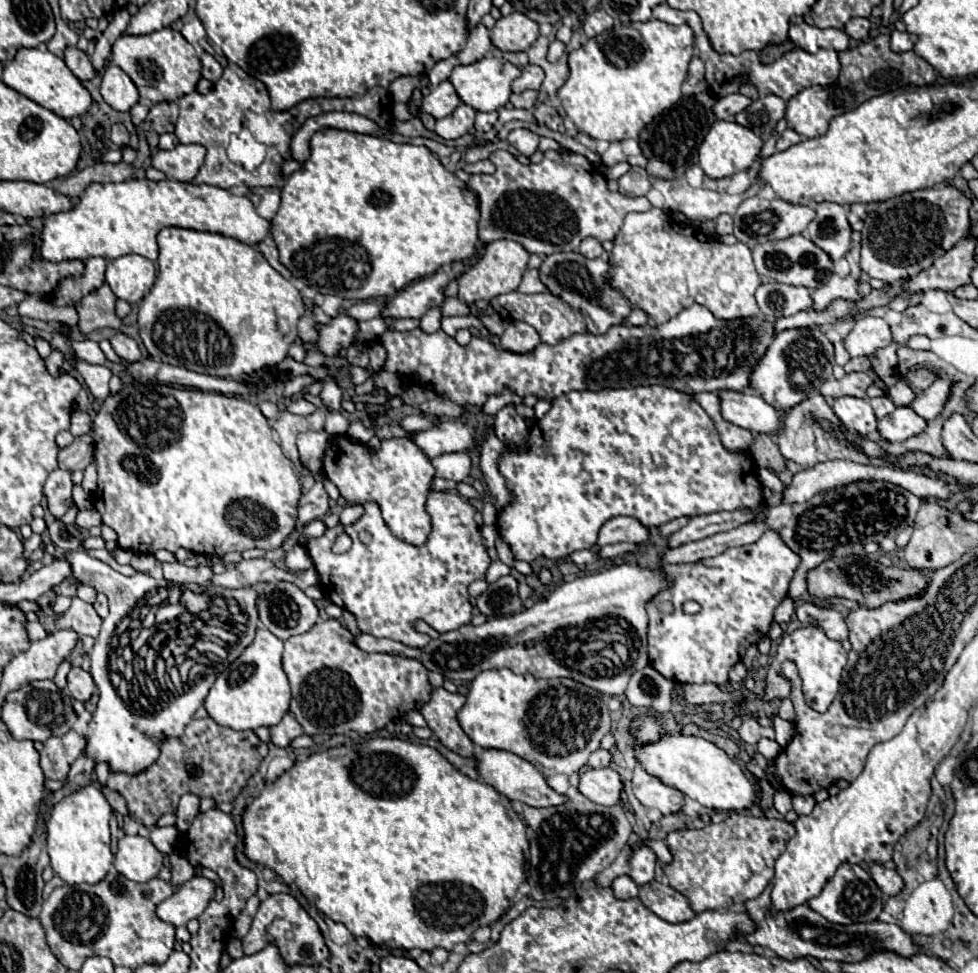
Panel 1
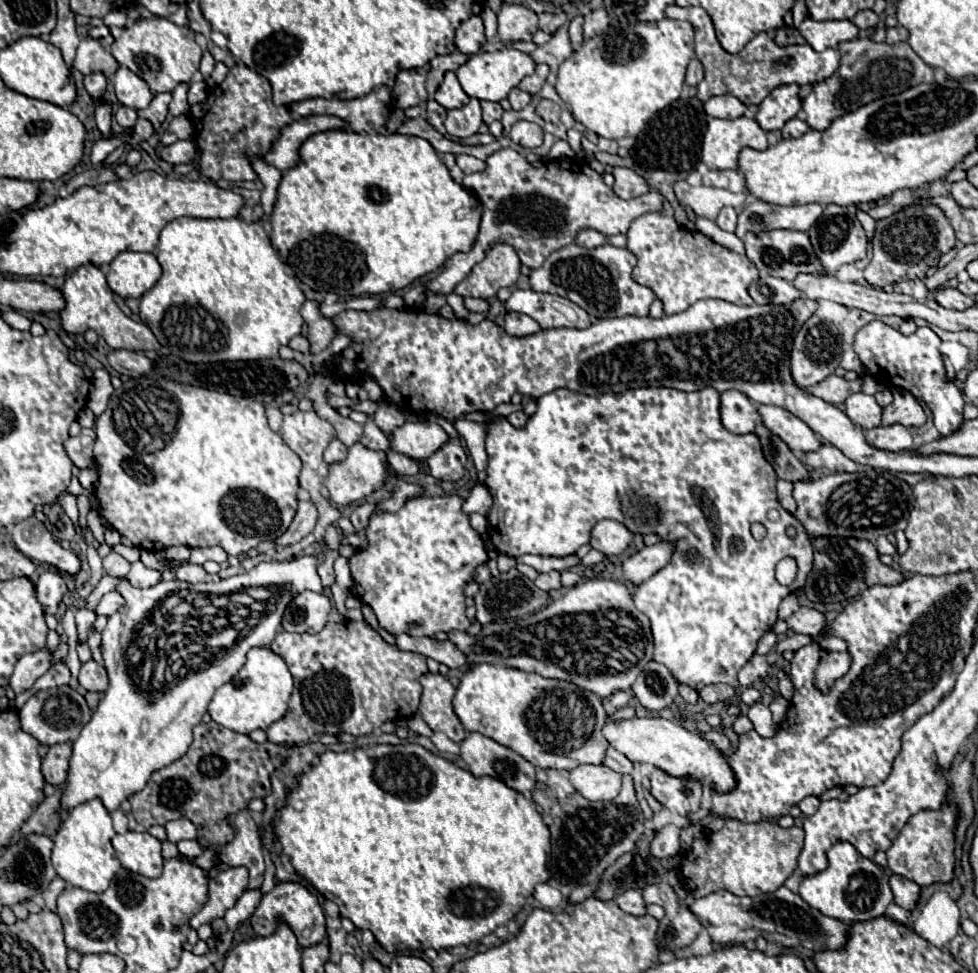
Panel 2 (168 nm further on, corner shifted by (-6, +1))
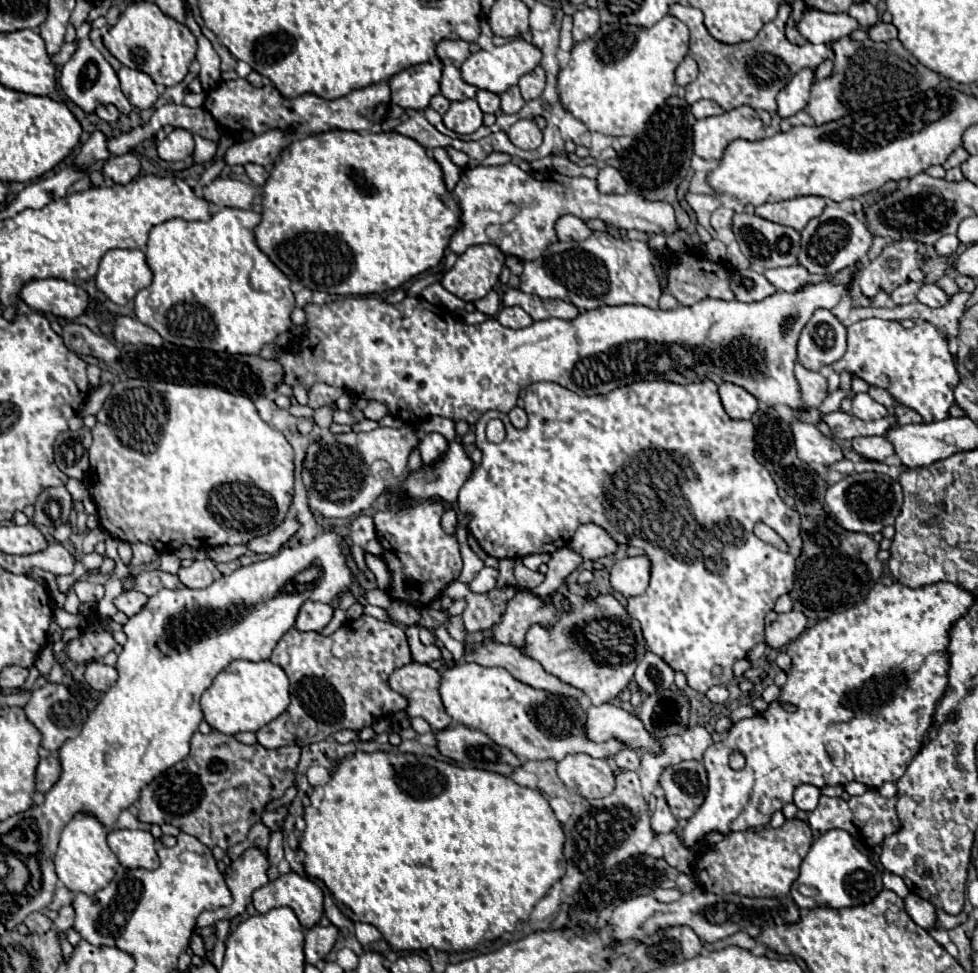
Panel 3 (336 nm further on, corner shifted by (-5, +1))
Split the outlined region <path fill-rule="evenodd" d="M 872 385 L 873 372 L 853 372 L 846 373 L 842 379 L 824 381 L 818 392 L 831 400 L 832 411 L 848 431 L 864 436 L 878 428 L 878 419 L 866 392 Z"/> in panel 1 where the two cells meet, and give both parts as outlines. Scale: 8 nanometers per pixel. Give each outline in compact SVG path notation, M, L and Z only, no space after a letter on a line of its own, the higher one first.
M873 372L846 373L841 379L826 380L819 387L818 392L826 399L833 401L838 397L858 397L868 400L867 389L874 385Z
M838 397L831 401L832 411L850 432L866 435L878 428L878 419L869 401L858 397Z

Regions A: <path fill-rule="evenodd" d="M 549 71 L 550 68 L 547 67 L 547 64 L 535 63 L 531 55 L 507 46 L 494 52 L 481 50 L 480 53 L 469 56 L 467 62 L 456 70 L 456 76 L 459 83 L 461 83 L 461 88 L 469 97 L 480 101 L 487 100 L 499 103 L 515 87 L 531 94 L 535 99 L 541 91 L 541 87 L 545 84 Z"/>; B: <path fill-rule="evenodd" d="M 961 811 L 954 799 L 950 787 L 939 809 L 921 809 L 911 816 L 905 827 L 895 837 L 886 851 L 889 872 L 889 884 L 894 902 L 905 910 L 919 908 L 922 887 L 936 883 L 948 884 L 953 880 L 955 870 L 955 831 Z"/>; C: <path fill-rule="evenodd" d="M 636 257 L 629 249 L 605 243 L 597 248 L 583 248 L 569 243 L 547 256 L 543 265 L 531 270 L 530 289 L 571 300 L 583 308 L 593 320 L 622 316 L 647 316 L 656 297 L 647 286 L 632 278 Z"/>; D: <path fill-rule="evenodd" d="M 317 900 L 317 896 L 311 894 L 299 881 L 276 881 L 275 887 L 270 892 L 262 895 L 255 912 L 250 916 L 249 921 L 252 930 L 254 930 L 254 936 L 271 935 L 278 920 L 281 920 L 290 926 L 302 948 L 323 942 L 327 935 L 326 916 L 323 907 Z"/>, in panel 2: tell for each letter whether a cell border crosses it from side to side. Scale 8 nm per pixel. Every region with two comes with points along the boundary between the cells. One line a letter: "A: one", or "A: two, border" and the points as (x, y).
A: two, border (536, 63), (534, 70), (518, 86)
B: two, border (889, 874), (896, 873), (902, 875), (921, 887)
C: one
D: one

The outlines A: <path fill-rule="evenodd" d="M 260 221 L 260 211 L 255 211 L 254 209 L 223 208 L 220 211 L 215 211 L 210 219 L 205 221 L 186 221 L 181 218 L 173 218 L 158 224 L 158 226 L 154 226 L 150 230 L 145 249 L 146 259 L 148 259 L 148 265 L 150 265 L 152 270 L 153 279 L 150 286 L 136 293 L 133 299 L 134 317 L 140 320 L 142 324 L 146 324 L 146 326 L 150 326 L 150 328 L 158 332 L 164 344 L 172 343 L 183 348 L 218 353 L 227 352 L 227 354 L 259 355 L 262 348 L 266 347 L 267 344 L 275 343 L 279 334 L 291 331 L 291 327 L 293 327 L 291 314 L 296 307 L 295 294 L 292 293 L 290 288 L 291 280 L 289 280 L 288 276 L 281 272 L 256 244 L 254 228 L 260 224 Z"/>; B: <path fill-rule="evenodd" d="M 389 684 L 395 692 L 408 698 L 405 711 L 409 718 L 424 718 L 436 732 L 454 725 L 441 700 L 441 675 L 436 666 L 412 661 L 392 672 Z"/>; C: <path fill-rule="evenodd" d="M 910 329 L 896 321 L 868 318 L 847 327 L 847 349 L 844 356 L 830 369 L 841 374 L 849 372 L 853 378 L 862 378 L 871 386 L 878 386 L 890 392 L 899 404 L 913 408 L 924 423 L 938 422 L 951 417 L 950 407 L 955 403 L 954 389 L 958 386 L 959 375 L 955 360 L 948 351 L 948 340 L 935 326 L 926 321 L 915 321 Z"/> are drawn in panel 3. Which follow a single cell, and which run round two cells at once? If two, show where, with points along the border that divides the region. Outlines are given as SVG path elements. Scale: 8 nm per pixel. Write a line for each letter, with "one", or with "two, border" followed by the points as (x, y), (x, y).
A: one
B: one
C: one

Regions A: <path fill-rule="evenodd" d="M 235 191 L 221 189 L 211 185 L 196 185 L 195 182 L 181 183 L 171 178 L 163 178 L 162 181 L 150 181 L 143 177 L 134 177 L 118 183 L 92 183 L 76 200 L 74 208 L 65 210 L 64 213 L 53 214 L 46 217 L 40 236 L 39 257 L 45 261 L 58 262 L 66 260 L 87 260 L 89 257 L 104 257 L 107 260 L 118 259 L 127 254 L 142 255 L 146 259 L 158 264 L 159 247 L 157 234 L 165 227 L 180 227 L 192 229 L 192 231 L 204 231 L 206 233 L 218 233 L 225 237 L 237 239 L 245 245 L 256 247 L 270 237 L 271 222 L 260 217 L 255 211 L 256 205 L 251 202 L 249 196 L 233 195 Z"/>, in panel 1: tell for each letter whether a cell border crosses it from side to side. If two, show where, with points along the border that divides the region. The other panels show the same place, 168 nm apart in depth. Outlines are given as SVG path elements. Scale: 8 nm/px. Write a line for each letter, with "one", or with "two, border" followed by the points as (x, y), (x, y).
A: one

